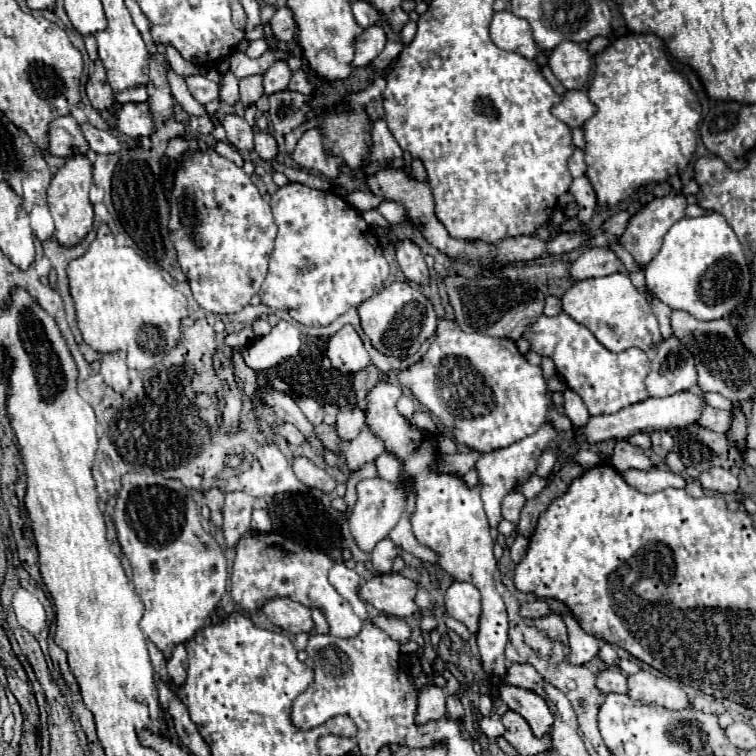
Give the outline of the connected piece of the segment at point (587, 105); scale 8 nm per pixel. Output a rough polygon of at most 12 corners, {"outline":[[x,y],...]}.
{"outline":[[567,90],[551,114],[581,128],[595,114],[583,90]]}

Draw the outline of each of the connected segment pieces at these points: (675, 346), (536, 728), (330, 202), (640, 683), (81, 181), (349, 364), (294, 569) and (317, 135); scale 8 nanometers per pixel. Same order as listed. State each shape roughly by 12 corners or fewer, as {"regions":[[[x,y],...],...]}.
{"regions":[[[669,336],[655,348],[647,390],[671,396],[697,384],[693,354]],[[501,684],[499,698],[529,722],[535,736],[553,716],[539,694]],[[289,182],[265,306],[327,326],[389,276],[343,196]],[[645,670],[629,676],[629,696],[667,710],[691,706],[671,678]],[[71,156],[47,190],[55,238],[79,244],[93,228],[87,156]],[[345,324],[327,344],[333,368],[357,374],[371,364],[363,340]],[[247,530],[231,598],[319,608],[337,638],[363,620],[327,578],[335,562],[275,532]],[[321,128],[307,130],[291,156],[299,166],[335,178],[343,160],[329,156]]]}

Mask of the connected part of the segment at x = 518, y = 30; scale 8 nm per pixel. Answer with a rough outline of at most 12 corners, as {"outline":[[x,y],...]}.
{"outline":[[509,10],[493,12],[491,38],[499,48],[533,60],[529,22]]}

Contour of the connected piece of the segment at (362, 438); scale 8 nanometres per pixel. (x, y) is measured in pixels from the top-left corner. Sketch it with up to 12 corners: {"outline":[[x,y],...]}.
{"outline":[[365,424],[349,442],[345,456],[349,468],[385,452],[381,438]]}

